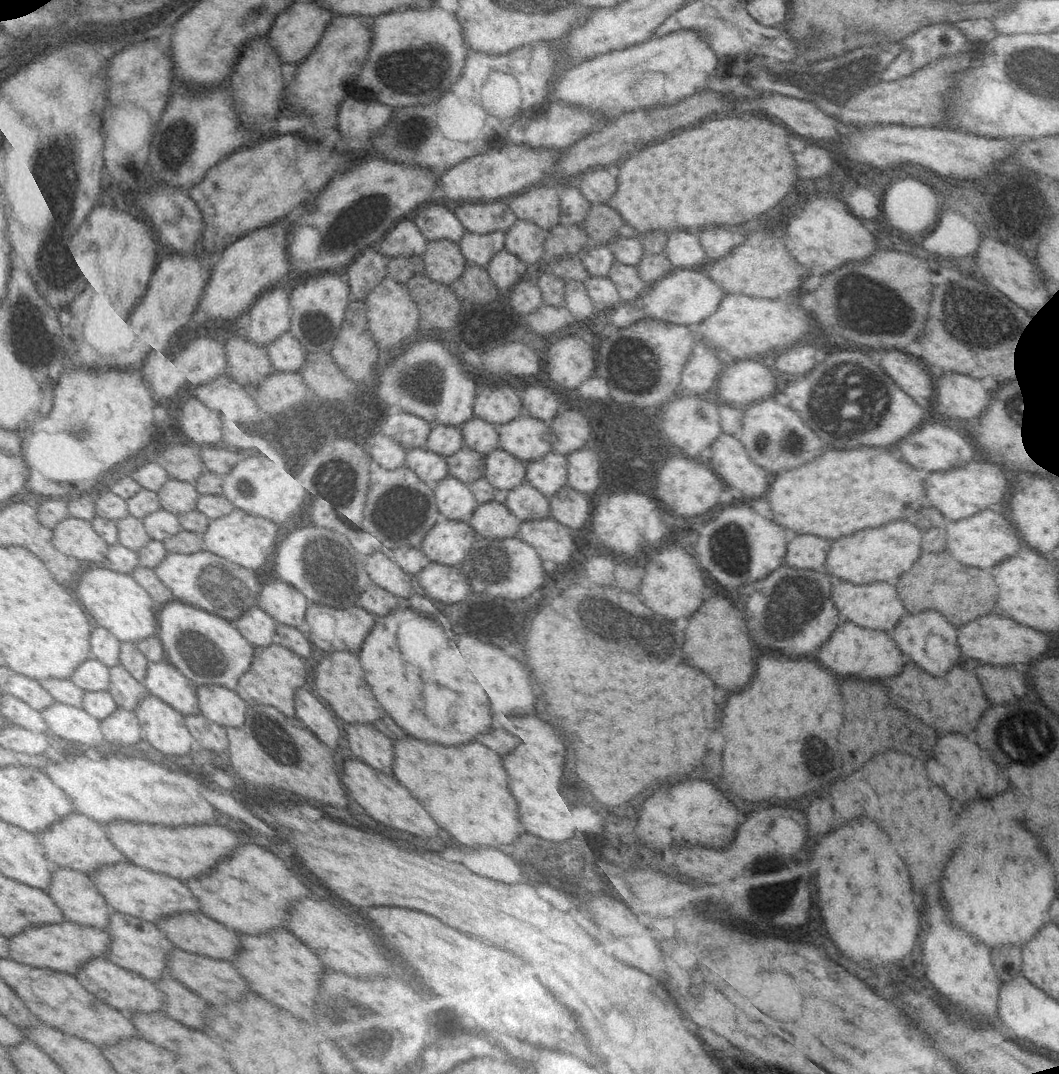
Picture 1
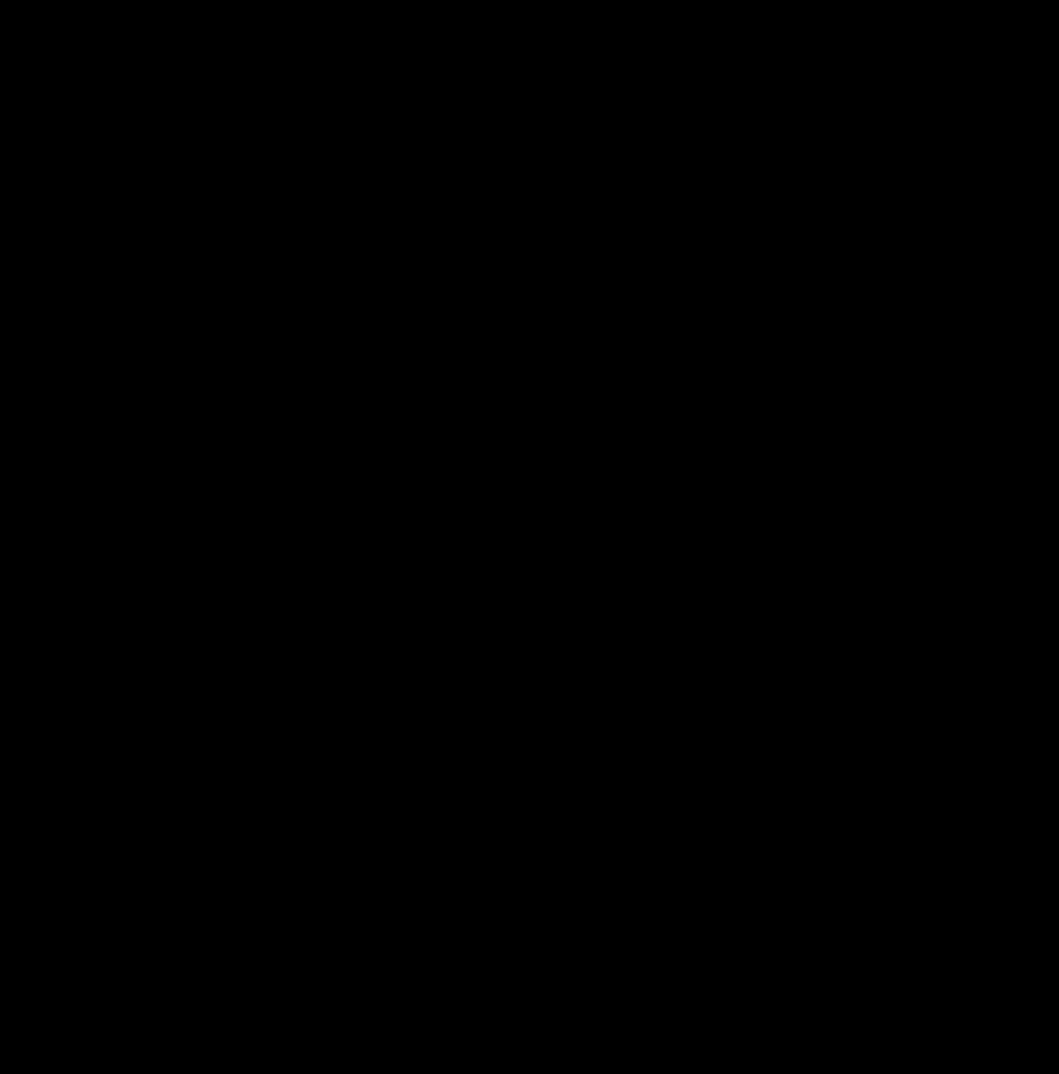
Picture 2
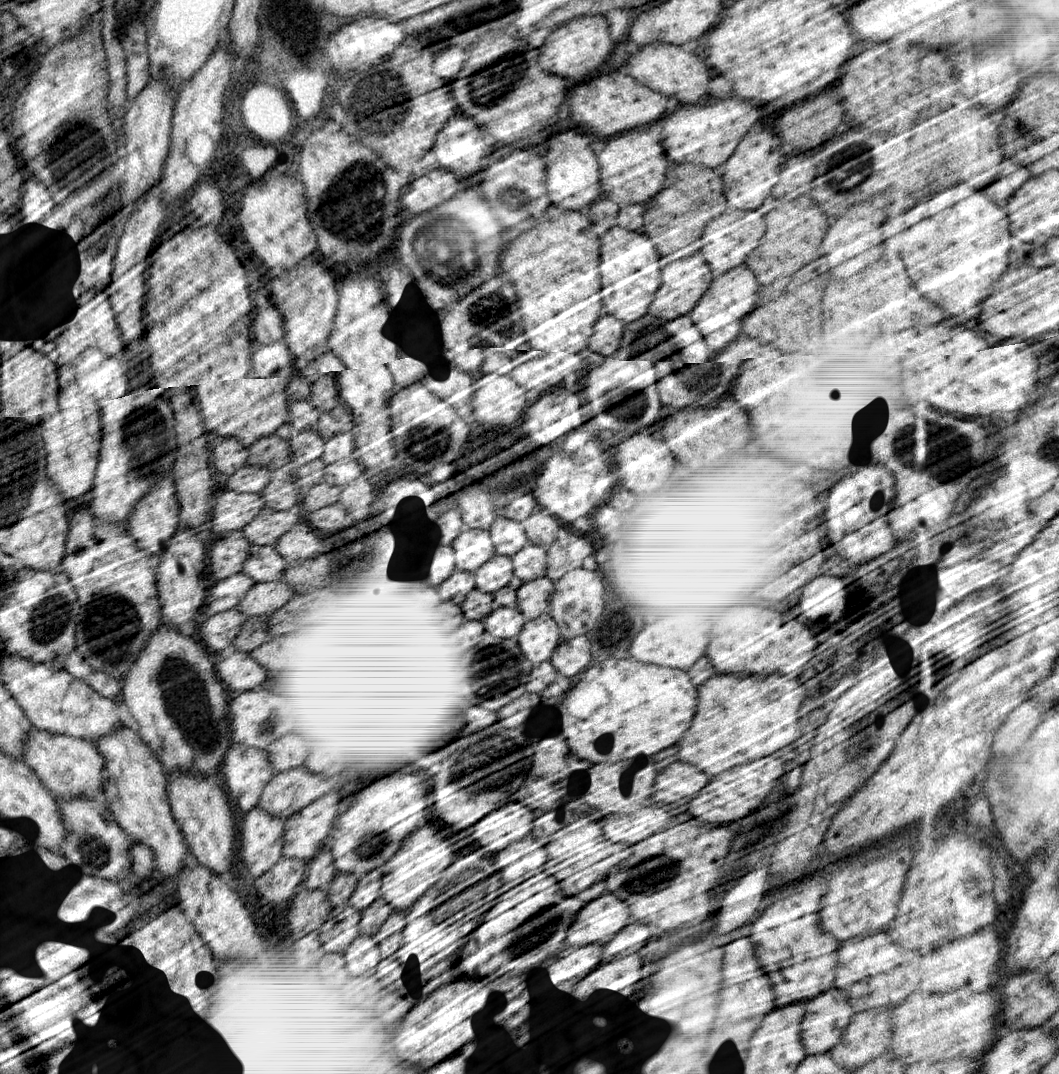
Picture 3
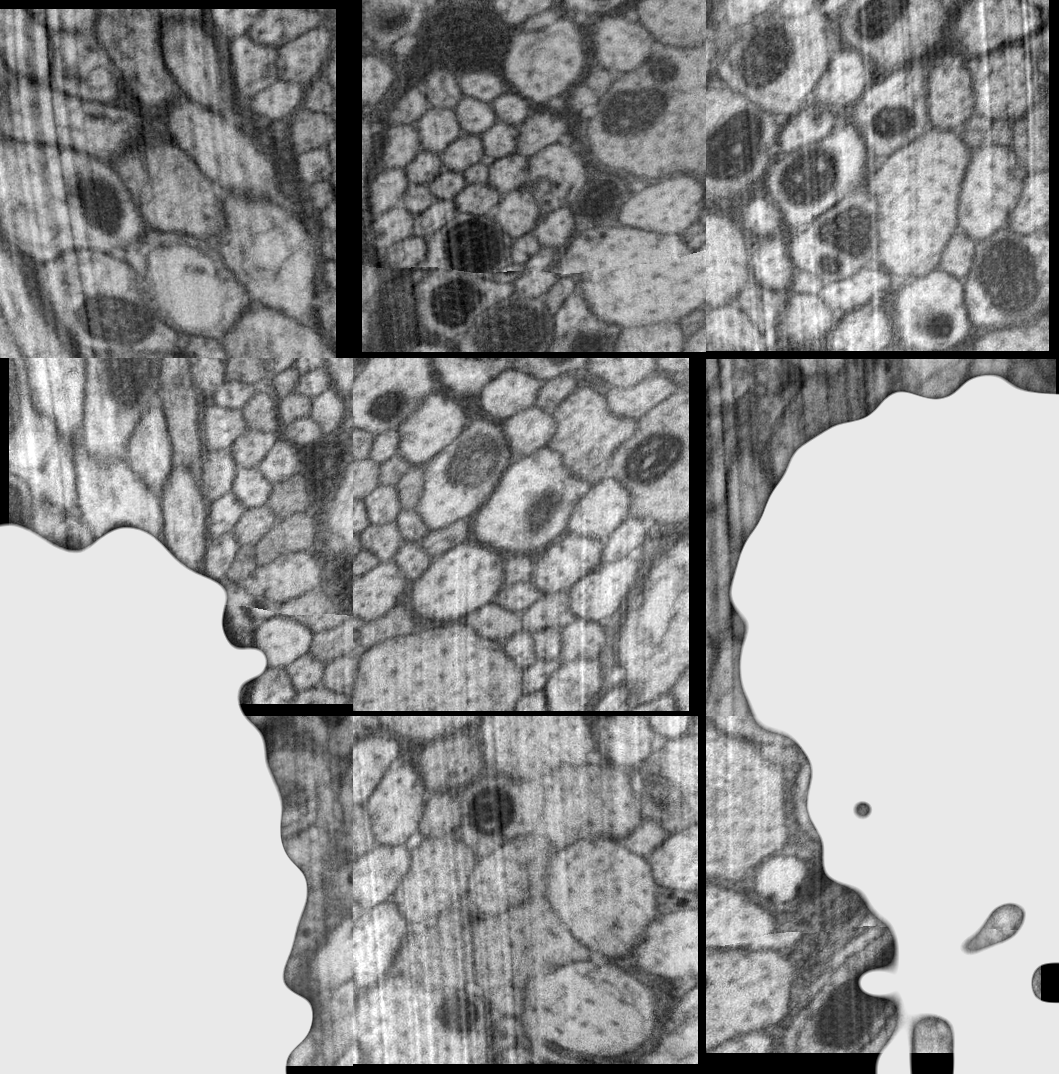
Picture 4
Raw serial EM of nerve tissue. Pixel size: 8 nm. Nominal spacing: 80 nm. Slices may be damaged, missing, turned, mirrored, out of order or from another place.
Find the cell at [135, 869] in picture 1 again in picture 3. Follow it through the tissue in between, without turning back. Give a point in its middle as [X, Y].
[778, 1046]

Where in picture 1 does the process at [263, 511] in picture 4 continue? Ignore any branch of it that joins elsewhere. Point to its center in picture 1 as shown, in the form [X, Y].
[442, 261]

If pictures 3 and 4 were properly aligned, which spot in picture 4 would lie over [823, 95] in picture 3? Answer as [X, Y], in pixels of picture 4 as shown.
[460, 733]

